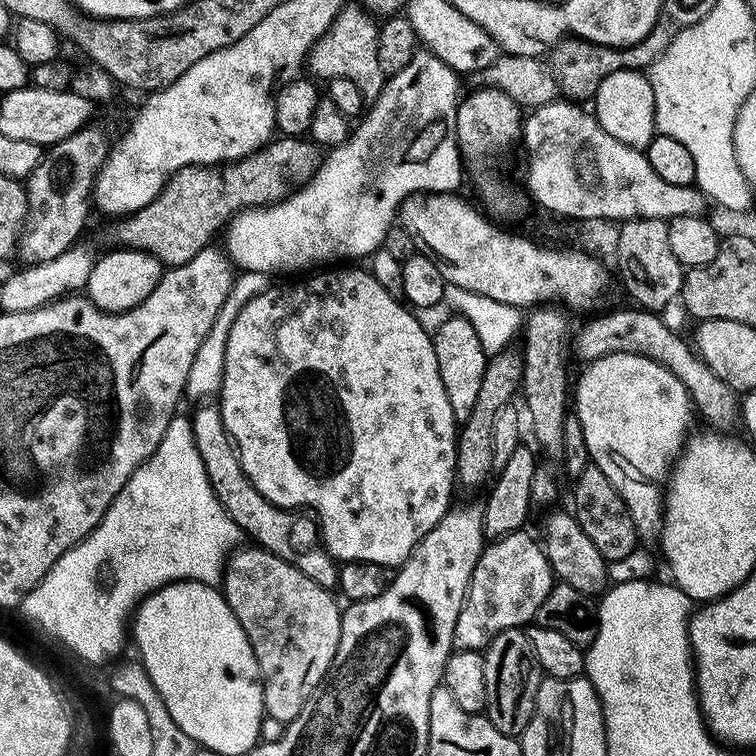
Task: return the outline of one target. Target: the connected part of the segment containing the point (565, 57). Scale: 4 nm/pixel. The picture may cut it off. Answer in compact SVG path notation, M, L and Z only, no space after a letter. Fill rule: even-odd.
M649 35L640 44L632 48L618 49L604 47L601 44L593 44L590 48L580 48L579 38L569 38L559 44L550 56L550 67L556 74L556 83L559 91L569 101L586 102L591 101L596 95L599 86L606 76L621 69L644 70L652 66L654 61L666 52L668 47L664 44L652 44Z

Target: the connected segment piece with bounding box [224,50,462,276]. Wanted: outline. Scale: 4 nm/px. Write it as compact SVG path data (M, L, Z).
M418 50L410 64L389 77L380 95L353 127L348 140L331 148L308 184L294 195L267 207L248 208L229 221L225 252L239 271L274 276L342 258L364 258L383 247L400 205L416 193L459 191L462 182L462 148L456 134L459 75L427 50Z

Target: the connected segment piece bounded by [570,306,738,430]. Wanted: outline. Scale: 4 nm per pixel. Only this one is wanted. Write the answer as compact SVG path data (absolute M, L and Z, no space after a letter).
M627 306L622 312L608 312L605 316L598 316L589 324L575 329L570 340L570 352L583 362L591 362L609 356L610 354L638 354L666 366L682 382L688 392L695 411L704 415L705 425L716 430L728 430L728 427L738 420L738 396L733 392L714 370L710 370L704 361L696 355L693 345L684 340L667 324L663 315L647 310L639 310L634 306Z

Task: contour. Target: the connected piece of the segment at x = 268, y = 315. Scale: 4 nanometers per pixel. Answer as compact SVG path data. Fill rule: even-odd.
M340 268L337 272L320 272L317 276L308 276L305 280L294 281L293 284L280 284L277 288L269 286L250 298L250 302L246 302L246 306L238 310L238 318L234 318L230 334L226 338L226 358L218 393L218 407L242 470L254 490L258 490L258 494L262 494L262 498L272 504L279 508L311 510L315 513L320 525L322 547L338 562L361 560L385 566L403 564L416 548L421 536L434 530L434 526L447 514L453 503L452 484L457 483L458 422L454 418L454 410L450 410L446 389L442 387L442 378L438 374L438 358L434 358L429 329L424 329L416 321L415 311L409 310L392 296L395 295L381 286L373 278L371 271Z

